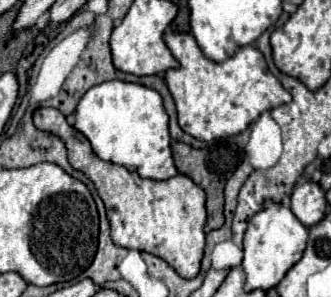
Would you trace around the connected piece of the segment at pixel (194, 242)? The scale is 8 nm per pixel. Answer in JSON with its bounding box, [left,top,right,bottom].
[34,107,206,279]

